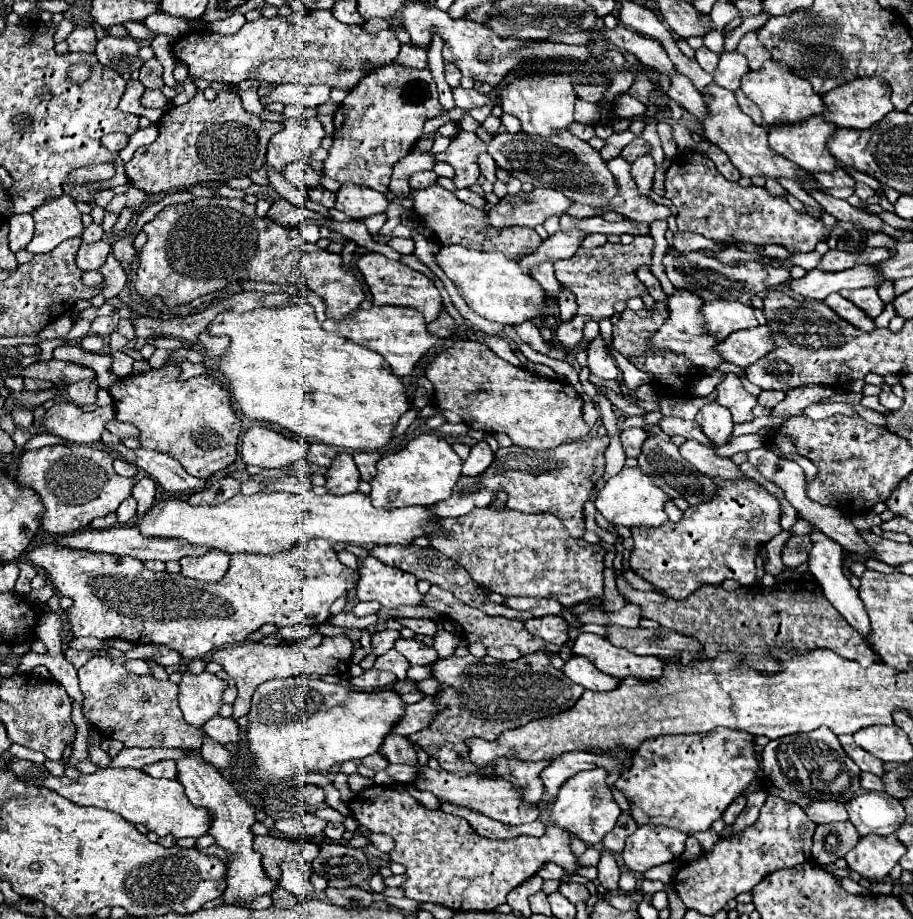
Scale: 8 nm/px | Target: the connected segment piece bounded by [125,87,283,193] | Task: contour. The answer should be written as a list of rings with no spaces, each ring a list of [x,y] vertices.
[[[237,87],[217,89],[213,101],[197,95],[181,107],[171,107],[157,123],[159,137],[149,147],[139,147],[129,163],[125,163],[131,183],[145,193],[171,193],[177,187],[193,187],[197,183],[227,183],[235,177],[247,177],[265,163],[267,143],[271,135],[283,129],[283,123],[261,121],[241,105]]]

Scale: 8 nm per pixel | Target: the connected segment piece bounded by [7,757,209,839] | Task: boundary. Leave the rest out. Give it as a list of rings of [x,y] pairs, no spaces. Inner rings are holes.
[[[17,757],[7,759],[7,771],[11,771],[19,781],[35,787],[47,787],[51,791],[57,791],[61,797],[77,803],[77,805],[91,805],[107,811],[119,813],[123,819],[131,821],[133,825],[143,823],[149,831],[155,831],[159,837],[173,835],[175,839],[181,837],[201,837],[209,829],[209,817],[207,809],[193,807],[183,791],[183,785],[175,779],[155,779],[151,775],[145,775],[145,771],[139,769],[97,769],[95,773],[81,773],[79,779],[69,777],[55,777],[47,769],[43,771],[43,765],[37,765],[33,761],[21,761]]]

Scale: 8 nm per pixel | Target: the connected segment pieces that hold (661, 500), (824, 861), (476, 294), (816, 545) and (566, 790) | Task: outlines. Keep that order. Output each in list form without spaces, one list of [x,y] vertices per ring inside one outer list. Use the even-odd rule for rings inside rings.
[[[623,467],[617,475],[613,475],[607,481],[607,487],[601,489],[599,497],[595,499],[597,511],[613,525],[623,525],[623,527],[661,527],[667,521],[667,515],[663,511],[665,501],[671,499],[667,497],[659,487],[655,487],[649,479],[649,475],[641,473],[637,467],[629,469]]]
[[[851,821],[819,825],[813,835],[813,861],[817,865],[829,865],[845,857],[859,841],[857,829]]]
[[[443,245],[433,257],[465,297],[465,303],[481,317],[503,325],[519,325],[523,321],[549,315],[549,311],[545,311],[545,293],[539,283],[525,275],[515,261],[501,253],[479,253],[461,245]]]
[[[813,529],[811,541],[813,541],[813,549],[809,553],[809,571],[813,573],[813,577],[821,585],[821,589],[823,589],[825,597],[831,601],[831,605],[847,619],[849,625],[853,625],[863,637],[867,637],[867,633],[871,631],[869,617],[867,617],[867,613],[863,609],[863,601],[859,599],[857,589],[849,583],[849,579],[843,573],[843,549],[839,547],[839,543],[835,543],[833,539],[829,539],[827,535],[823,535],[817,529]]]
[[[601,767],[575,773],[573,777],[569,777],[561,785],[561,789],[557,793],[557,799],[551,805],[553,825],[563,827],[565,831],[569,831],[577,839],[581,839],[585,845],[601,843],[601,839],[615,827],[615,823],[621,815],[621,809],[613,801],[613,795],[611,795],[611,791],[605,783],[605,777],[607,777],[607,771],[601,769]]]

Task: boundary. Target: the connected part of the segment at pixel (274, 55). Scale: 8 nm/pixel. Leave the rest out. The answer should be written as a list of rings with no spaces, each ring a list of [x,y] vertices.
[[[307,11],[307,13],[291,13],[289,17],[273,17],[273,19],[257,19],[245,23],[235,35],[219,35],[211,31],[193,31],[179,37],[173,45],[173,55],[177,61],[185,63],[189,73],[207,81],[219,81],[237,85],[245,79],[265,81],[265,83],[325,83],[327,87],[340,87],[351,90],[363,77],[367,77],[365,67],[381,67],[395,61],[399,55],[401,43],[391,31],[365,33],[357,25],[339,23],[331,11]]]

